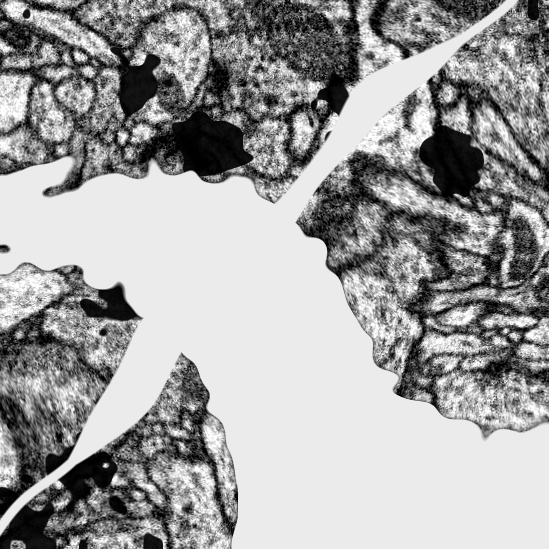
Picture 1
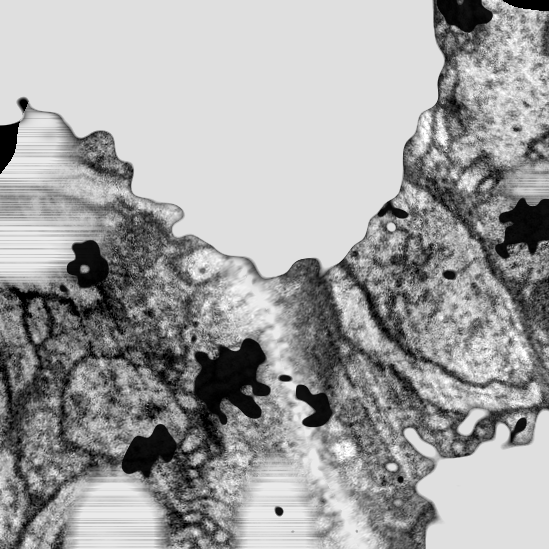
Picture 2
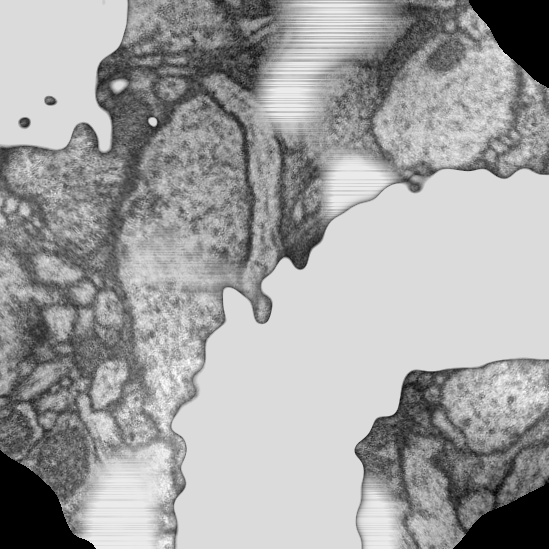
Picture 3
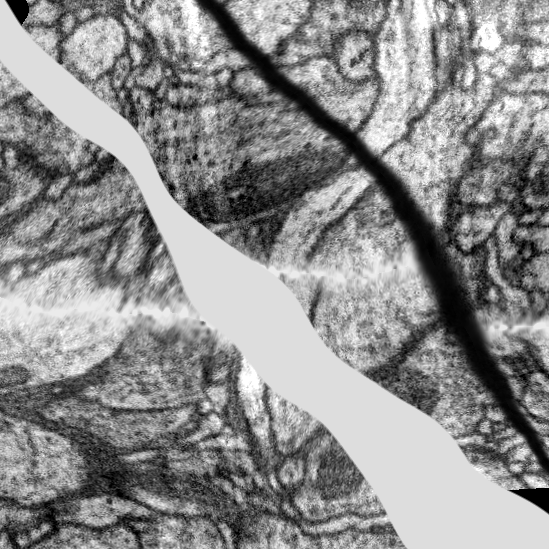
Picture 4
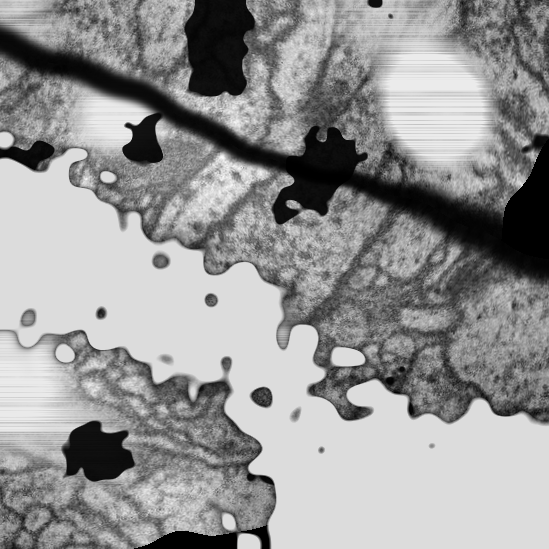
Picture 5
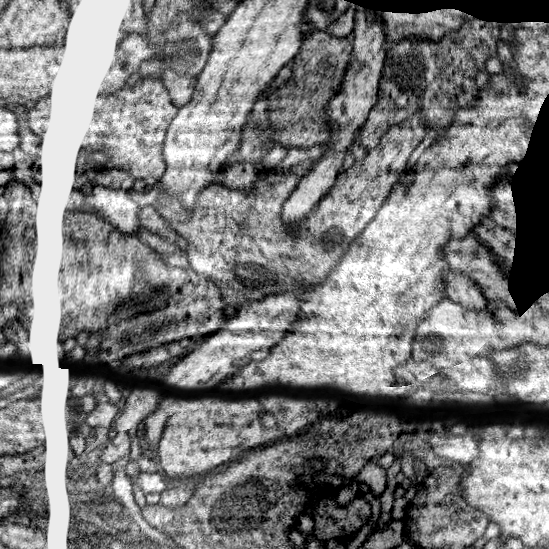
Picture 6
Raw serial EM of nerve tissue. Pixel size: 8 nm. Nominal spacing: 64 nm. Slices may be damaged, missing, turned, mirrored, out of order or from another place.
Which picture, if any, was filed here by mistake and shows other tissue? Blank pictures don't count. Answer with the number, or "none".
none

